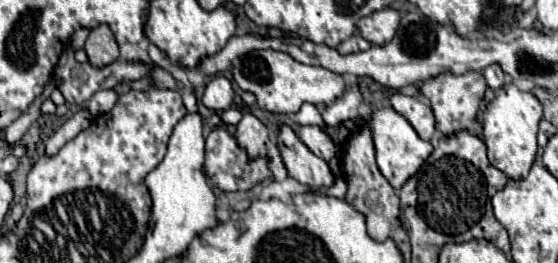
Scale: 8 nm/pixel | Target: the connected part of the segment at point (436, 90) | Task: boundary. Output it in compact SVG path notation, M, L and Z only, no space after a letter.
M467 73L467 75L437 75L435 79L429 79L427 83L421 85L421 93L429 99L431 109L435 113L435 121L437 121L437 129L443 135L451 135L451 131L459 131L459 127L467 127L469 131L475 131L475 135L479 135L481 127L475 121L479 103L485 95L485 79L481 73Z

